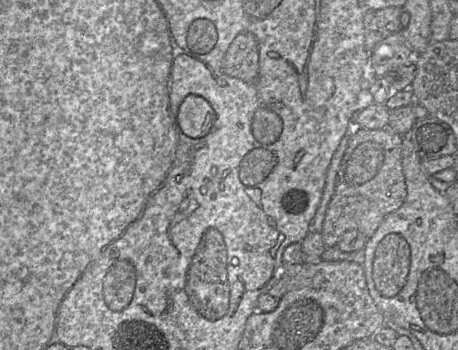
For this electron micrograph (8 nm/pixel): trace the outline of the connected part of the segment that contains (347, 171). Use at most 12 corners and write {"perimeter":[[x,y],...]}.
{"perimeter":[[351,130],[321,231],[370,238],[407,196],[403,136]]}

